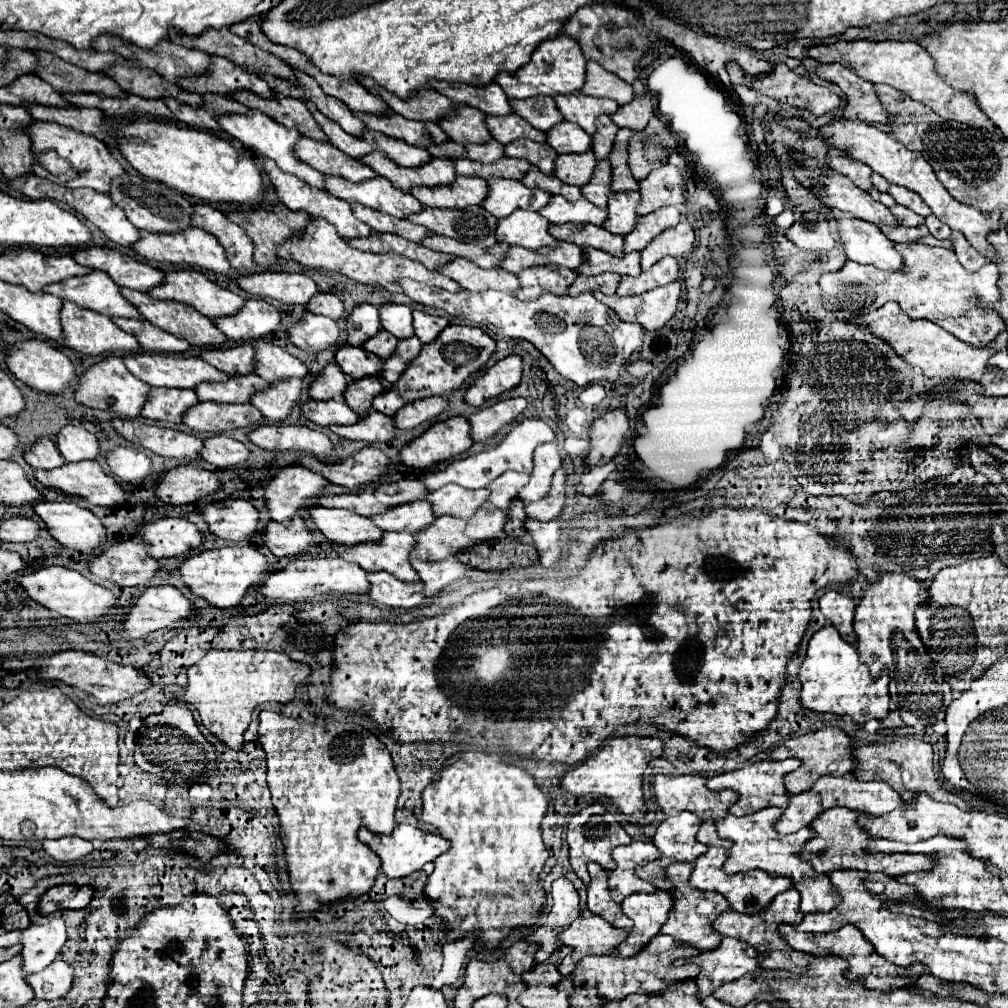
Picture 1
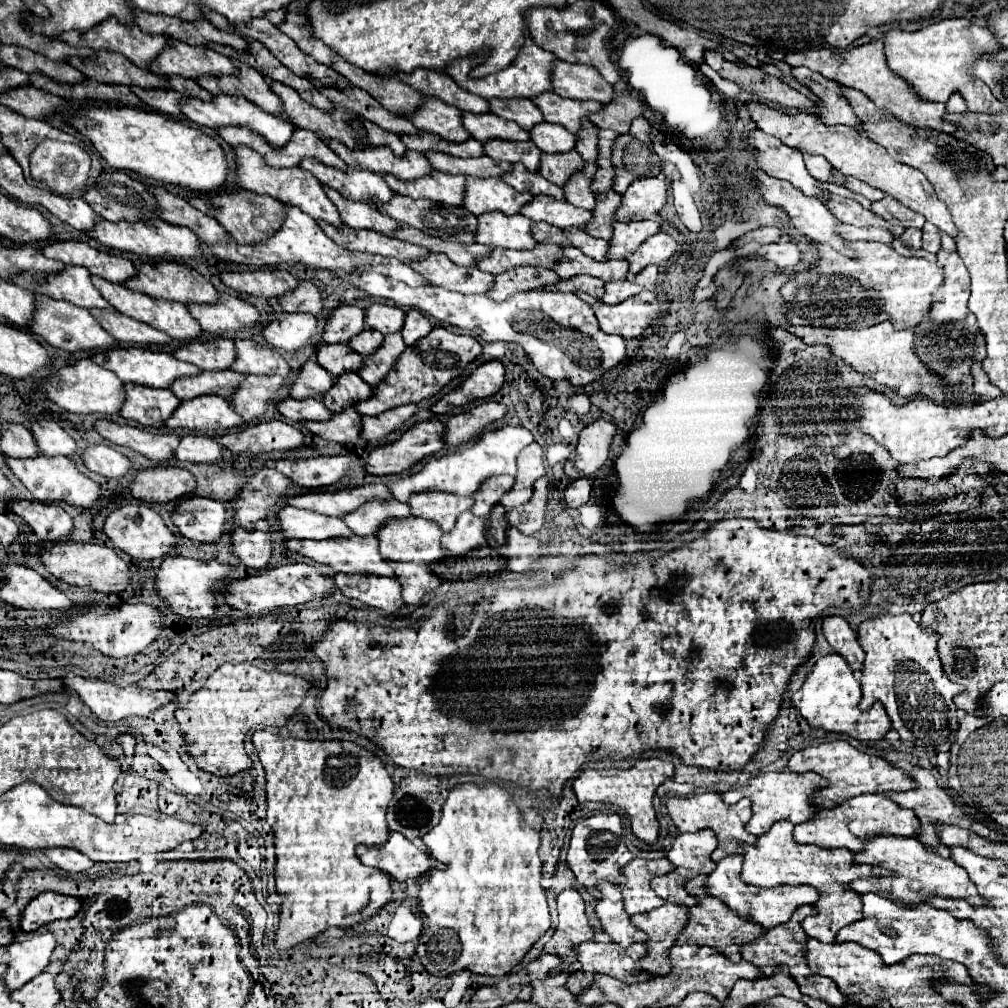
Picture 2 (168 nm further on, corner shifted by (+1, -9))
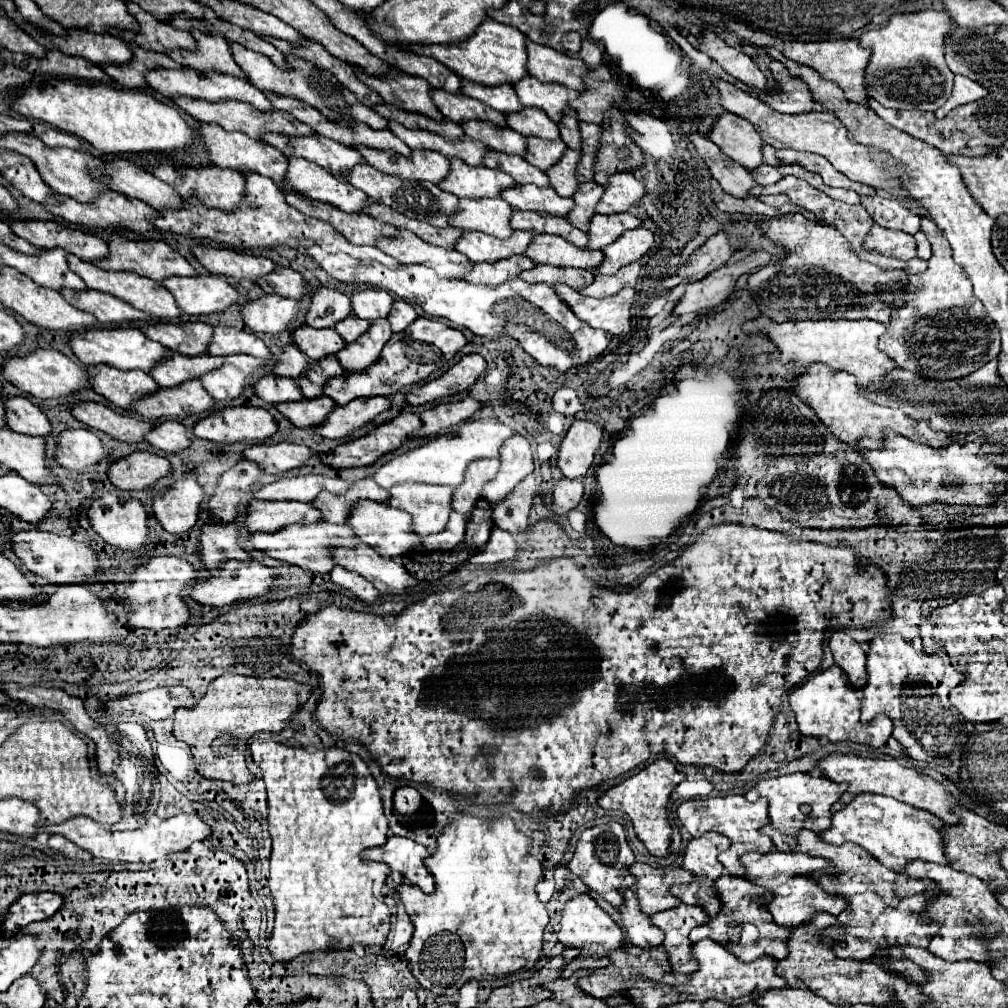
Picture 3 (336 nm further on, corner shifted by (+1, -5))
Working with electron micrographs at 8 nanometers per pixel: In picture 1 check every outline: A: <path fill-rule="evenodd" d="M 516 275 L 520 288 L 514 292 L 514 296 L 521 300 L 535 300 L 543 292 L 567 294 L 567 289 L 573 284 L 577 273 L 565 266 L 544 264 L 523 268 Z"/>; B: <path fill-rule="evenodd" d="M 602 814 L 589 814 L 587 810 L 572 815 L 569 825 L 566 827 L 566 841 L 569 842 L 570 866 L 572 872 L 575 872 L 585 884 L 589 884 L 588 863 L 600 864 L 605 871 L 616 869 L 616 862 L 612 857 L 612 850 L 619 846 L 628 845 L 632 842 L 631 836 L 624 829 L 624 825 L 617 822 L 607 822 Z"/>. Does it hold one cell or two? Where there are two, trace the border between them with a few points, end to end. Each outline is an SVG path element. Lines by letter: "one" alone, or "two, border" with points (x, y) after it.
A: one
B: one

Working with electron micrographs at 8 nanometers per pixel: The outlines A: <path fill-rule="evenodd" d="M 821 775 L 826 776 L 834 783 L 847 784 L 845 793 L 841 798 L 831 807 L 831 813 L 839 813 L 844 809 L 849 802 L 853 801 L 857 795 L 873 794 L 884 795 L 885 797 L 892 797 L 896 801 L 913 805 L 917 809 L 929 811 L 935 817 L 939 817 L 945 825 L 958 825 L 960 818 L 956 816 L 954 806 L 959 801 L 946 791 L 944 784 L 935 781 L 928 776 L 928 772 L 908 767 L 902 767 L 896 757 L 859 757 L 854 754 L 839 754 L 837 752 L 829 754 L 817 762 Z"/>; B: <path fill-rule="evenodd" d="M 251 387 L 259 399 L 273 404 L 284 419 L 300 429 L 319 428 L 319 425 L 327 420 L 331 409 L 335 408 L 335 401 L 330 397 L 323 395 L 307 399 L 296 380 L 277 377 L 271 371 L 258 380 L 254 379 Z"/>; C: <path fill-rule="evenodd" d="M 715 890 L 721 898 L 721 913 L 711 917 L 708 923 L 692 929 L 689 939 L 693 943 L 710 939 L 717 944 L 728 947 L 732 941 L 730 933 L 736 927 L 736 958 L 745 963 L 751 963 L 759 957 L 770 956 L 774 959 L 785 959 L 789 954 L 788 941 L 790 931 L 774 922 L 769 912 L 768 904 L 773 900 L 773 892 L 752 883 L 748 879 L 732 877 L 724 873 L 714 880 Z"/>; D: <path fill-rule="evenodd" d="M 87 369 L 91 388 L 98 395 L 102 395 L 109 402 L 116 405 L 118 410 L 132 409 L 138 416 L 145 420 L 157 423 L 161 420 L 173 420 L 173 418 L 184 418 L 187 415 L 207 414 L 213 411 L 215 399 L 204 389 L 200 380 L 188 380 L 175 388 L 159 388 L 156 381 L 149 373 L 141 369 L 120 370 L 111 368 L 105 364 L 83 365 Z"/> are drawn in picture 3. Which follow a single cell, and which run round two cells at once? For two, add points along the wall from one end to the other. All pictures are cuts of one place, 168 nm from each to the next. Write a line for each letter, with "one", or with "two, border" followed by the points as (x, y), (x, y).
A: one
B: two, border (305, 398), (288, 400), (272, 403)
C: one
D: two, border (158, 389), (134, 400), (130, 404), (130, 408)

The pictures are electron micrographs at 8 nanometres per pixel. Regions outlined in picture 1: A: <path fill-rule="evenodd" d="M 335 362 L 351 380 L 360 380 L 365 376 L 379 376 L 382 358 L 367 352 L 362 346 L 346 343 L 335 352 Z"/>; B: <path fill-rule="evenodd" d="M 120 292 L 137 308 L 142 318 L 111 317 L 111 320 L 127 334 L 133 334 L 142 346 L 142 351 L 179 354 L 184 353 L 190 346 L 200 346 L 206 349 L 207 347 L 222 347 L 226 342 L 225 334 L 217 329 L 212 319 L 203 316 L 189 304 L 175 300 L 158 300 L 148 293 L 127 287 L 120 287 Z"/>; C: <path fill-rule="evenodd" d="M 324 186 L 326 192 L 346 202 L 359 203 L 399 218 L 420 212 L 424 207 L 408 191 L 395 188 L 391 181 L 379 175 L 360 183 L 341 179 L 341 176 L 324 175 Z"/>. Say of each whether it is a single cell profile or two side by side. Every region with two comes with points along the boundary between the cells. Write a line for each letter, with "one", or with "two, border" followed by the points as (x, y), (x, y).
A: one
B: two, border (142, 317), (178, 337), (182, 337), (190, 345)
C: one

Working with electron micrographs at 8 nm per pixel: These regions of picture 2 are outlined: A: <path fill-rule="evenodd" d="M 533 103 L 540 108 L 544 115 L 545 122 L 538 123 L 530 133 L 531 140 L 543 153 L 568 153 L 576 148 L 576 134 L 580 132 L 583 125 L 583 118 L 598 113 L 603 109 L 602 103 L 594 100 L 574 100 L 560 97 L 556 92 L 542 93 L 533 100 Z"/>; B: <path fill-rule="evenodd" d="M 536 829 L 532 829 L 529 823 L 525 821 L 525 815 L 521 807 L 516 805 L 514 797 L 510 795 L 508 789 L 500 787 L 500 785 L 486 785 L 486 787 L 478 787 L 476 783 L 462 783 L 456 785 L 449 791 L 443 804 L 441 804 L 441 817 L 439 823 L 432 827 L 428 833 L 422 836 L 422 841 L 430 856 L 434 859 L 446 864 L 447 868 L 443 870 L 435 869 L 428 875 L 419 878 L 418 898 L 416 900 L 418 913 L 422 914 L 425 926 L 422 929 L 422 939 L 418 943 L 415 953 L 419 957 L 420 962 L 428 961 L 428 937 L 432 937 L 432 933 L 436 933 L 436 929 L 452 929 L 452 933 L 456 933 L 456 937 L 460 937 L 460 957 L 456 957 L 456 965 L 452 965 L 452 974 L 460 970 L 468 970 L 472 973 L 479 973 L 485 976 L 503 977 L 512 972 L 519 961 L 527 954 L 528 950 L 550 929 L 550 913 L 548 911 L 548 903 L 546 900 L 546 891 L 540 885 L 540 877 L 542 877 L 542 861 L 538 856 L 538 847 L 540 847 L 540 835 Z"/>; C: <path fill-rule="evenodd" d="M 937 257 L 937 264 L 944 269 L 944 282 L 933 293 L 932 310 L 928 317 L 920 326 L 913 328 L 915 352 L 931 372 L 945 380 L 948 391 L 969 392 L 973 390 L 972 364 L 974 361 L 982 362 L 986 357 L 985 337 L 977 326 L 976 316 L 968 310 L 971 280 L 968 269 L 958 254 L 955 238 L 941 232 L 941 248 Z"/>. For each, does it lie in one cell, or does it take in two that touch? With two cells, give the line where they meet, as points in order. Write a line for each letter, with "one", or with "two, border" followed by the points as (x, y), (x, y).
A: two, border (545, 122), (561, 124), (575, 134)
B: one
C: one

